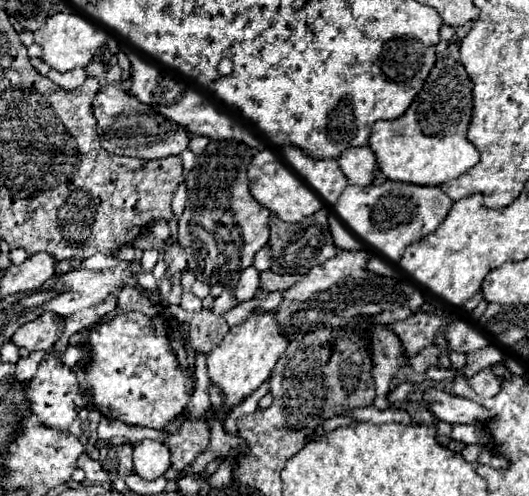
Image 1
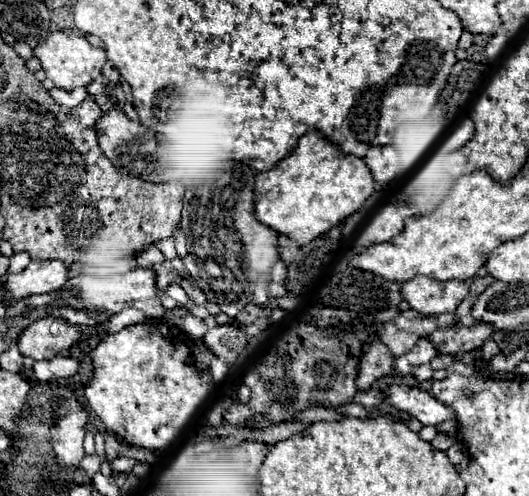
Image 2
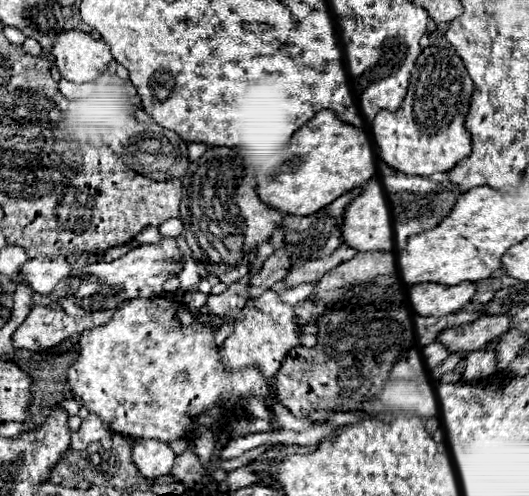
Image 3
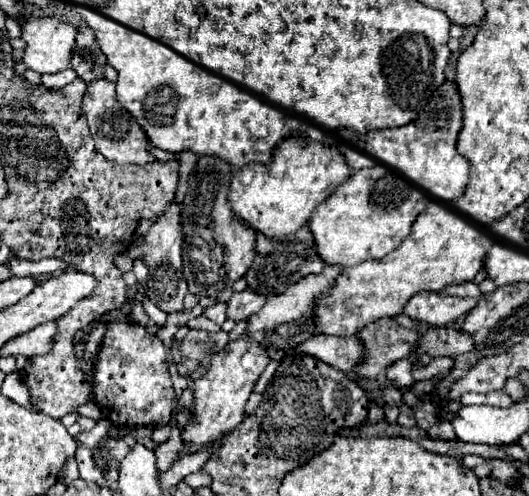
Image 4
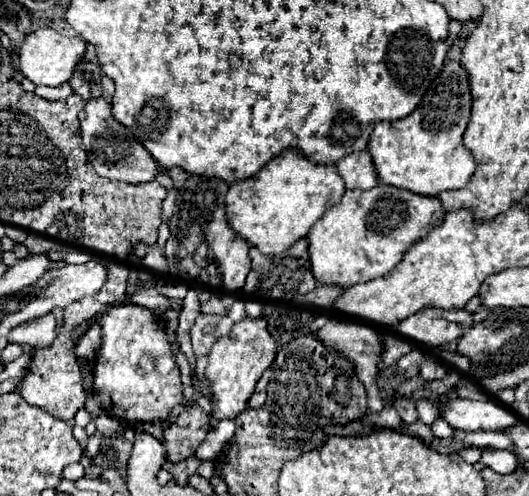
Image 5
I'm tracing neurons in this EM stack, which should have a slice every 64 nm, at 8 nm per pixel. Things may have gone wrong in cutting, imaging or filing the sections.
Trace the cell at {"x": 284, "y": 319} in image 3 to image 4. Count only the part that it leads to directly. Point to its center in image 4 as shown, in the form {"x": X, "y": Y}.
{"x": 220, "y": 395}

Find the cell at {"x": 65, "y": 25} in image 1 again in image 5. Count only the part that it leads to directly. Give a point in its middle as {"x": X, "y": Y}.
{"x": 47, "y": 58}

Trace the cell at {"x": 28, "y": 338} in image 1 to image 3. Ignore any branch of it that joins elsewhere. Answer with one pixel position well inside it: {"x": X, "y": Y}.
{"x": 46, "y": 327}

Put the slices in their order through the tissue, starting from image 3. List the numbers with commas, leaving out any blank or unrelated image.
3, 2, 1, 5, 4

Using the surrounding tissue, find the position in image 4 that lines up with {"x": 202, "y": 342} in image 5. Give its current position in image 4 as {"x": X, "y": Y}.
{"x": 198, "y": 351}

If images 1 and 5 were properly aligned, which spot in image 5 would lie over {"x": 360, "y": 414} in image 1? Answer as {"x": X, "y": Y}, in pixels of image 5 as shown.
{"x": 353, "y": 421}

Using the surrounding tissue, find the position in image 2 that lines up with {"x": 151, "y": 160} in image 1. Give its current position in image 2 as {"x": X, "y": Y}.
{"x": 150, "y": 181}

